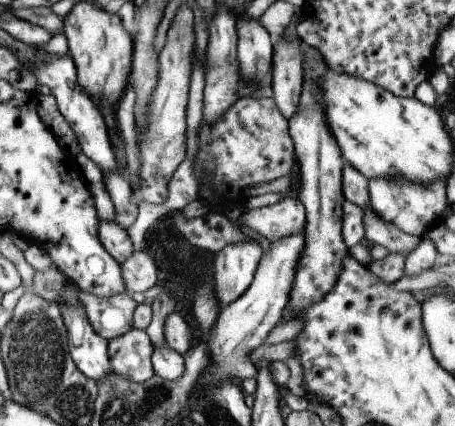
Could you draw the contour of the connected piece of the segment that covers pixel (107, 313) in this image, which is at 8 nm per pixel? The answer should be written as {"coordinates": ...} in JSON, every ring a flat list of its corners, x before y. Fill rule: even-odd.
{"coordinates":[[82,291,77,299,83,305,91,327,103,339,110,340,133,329,133,316,138,303,131,295,125,293,113,297,97,297]]}

